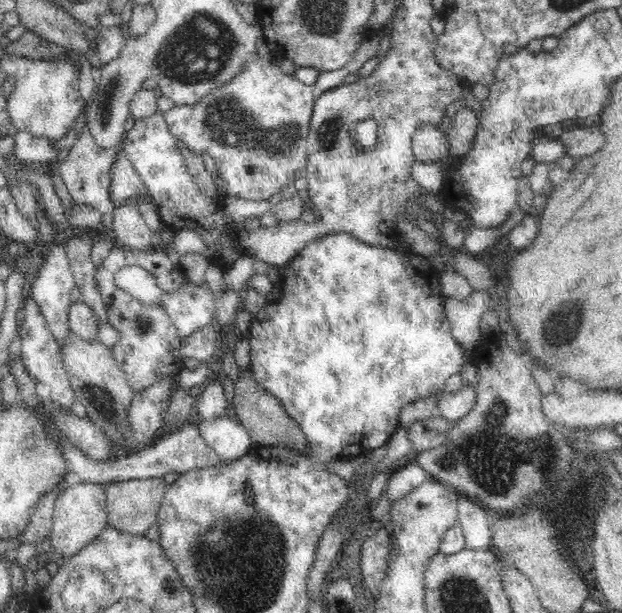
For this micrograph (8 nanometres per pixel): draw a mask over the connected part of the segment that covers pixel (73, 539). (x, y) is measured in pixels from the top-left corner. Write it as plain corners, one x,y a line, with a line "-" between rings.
81,482
65,487
57,496
52,519
51,546
60,556
72,556
92,543
108,526
105,485

